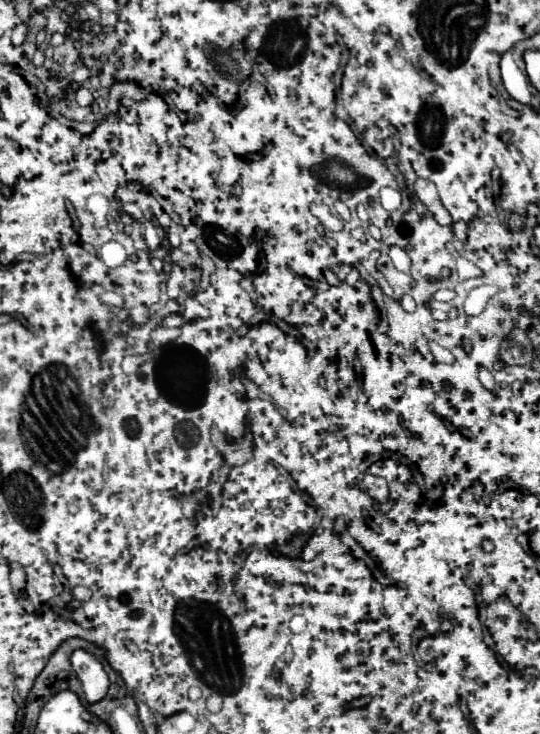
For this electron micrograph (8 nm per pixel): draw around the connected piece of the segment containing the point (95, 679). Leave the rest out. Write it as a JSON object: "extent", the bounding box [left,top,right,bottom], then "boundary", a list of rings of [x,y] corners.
{"extent":[71,650,109,704],"boundary":[[[75,650],[71,656],[71,664],[83,684],[87,702],[89,704],[101,702],[109,690],[109,678],[107,678],[107,672],[103,670],[101,662],[85,650]]]}

